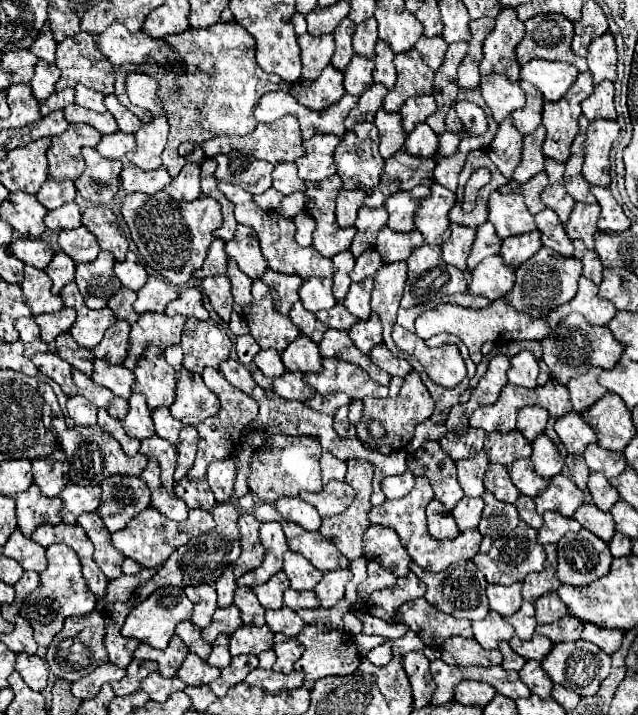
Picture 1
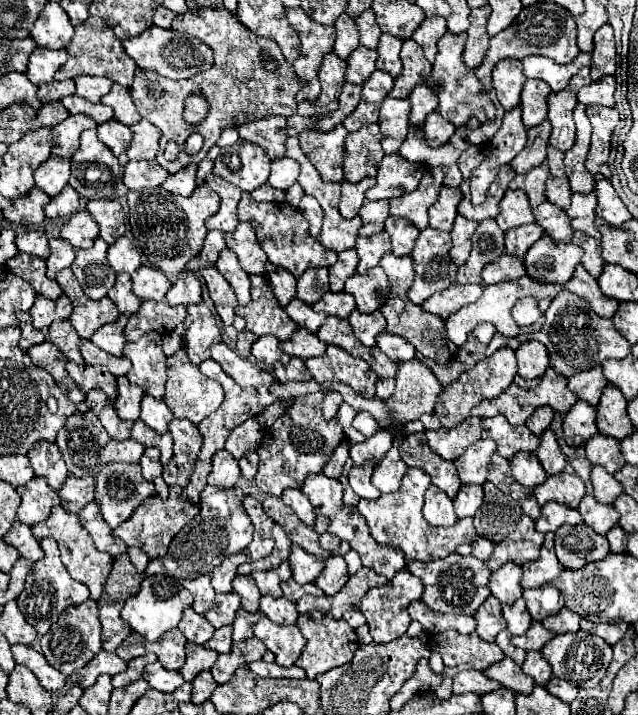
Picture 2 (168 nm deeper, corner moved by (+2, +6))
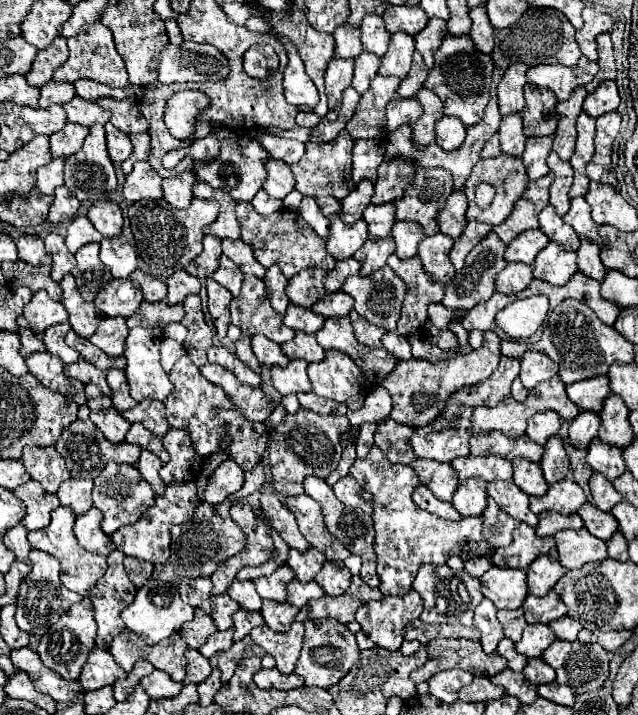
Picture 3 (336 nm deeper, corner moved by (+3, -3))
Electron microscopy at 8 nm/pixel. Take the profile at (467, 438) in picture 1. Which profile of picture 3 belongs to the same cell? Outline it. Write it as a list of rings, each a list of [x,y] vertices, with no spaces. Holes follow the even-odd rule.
[[[465,408],[461,416],[457,418],[457,424],[449,428],[449,432],[435,432],[427,436],[415,436],[411,438],[413,452],[419,458],[429,458],[437,462],[453,462],[459,456],[469,456],[469,438],[473,434],[471,430],[471,408]]]

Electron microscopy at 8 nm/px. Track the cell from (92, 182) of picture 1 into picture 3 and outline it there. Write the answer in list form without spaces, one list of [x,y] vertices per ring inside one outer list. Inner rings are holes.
[[[93,124],[89,128],[89,136],[85,138],[81,150],[75,156],[69,156],[65,160],[65,186],[81,200],[87,204],[95,204],[101,200],[109,200],[109,194],[117,190],[117,176],[113,162],[107,154],[107,142],[105,142],[105,128],[99,124]]]

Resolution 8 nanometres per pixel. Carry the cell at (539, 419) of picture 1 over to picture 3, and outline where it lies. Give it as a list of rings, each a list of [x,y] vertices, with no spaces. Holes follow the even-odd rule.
[[[537,412],[535,416],[529,418],[527,436],[537,444],[545,444],[553,434],[559,432],[559,426],[561,420],[557,412]]]

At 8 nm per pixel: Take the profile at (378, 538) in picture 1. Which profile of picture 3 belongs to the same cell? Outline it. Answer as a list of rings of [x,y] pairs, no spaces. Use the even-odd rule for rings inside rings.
[[[309,476],[305,478],[303,482],[303,488],[305,488],[305,494],[311,496],[313,500],[317,500],[321,504],[321,512],[323,512],[323,522],[325,522],[325,528],[351,552],[351,554],[357,554],[361,560],[363,560],[363,568],[361,568],[361,578],[365,580],[365,584],[369,586],[379,586],[379,576],[375,572],[375,556],[373,556],[373,520],[369,514],[365,514],[361,508],[351,508],[351,506],[345,506],[337,500],[333,488],[321,480],[321,478],[315,478],[315,476]]]

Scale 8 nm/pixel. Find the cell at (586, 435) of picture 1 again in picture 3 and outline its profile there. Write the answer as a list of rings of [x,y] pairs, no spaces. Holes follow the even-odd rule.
[[[581,410],[575,420],[569,422],[569,442],[573,448],[587,448],[589,442],[597,436],[601,422],[597,412],[585,412]]]

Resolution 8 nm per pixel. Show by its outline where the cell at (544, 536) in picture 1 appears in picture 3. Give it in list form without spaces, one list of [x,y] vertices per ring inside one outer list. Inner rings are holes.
[[[543,512],[539,514],[539,524],[535,528],[537,536],[555,536],[561,530],[581,530],[583,528],[583,520],[579,514],[559,514],[559,512]]]

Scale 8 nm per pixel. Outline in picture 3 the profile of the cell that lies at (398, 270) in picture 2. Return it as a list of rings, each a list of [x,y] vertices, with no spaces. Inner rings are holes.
[[[393,254],[389,256],[387,264],[407,286],[401,316],[397,320],[397,336],[409,338],[413,334],[423,334],[427,322],[427,304],[441,302],[445,288],[441,288],[441,284],[433,284],[433,280],[425,276],[421,260],[417,260],[417,256],[409,260],[399,260]]]

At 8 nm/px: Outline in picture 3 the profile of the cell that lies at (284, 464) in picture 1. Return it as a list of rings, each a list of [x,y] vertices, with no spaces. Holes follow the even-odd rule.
[[[299,408],[295,414],[287,414],[283,422],[269,434],[269,466],[271,466],[271,486],[283,496],[297,496],[303,492],[303,480],[307,476],[327,478],[339,464],[341,458],[341,434],[349,428],[347,416],[315,414]]]

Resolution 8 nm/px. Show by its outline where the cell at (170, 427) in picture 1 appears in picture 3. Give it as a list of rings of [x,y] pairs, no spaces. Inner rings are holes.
[[[143,400],[135,408],[125,410],[123,416],[129,422],[143,424],[155,436],[163,436],[169,430],[169,424],[165,420],[165,408],[163,408],[163,402],[159,402],[159,400]]]

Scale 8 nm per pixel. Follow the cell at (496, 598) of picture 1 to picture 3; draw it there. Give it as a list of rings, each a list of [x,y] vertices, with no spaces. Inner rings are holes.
[[[493,566],[481,576],[481,592],[489,598],[499,610],[515,610],[523,606],[527,596],[525,570],[515,568],[497,568]]]

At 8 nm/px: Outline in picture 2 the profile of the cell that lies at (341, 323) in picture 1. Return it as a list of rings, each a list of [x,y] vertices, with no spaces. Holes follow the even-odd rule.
[[[328,291],[318,303],[312,305],[314,311],[322,311],[326,315],[336,315],[336,317],[342,317],[346,319],[356,307],[354,307],[354,297],[346,291],[340,291],[340,293],[332,293]]]

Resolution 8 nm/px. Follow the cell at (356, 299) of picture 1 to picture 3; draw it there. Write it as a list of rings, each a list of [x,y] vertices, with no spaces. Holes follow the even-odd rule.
[[[389,266],[379,268],[373,276],[349,276],[343,290],[355,300],[355,310],[371,324],[393,330],[401,312],[405,284]]]

